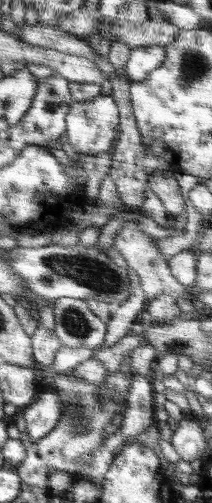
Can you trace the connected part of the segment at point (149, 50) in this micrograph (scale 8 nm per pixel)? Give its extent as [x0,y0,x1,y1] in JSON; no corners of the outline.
[126,46,165,82]

